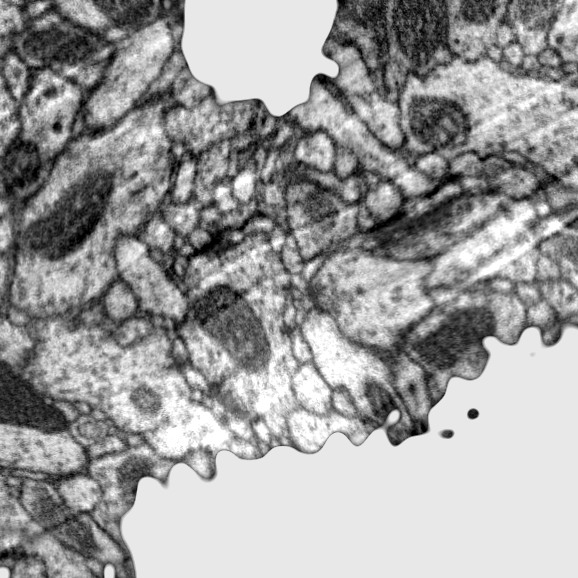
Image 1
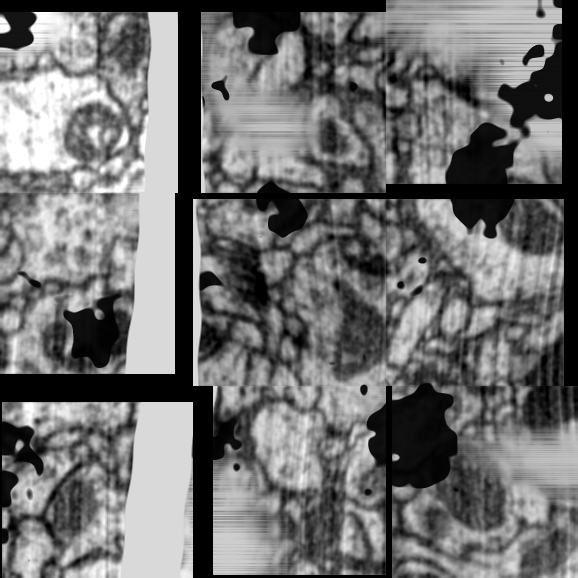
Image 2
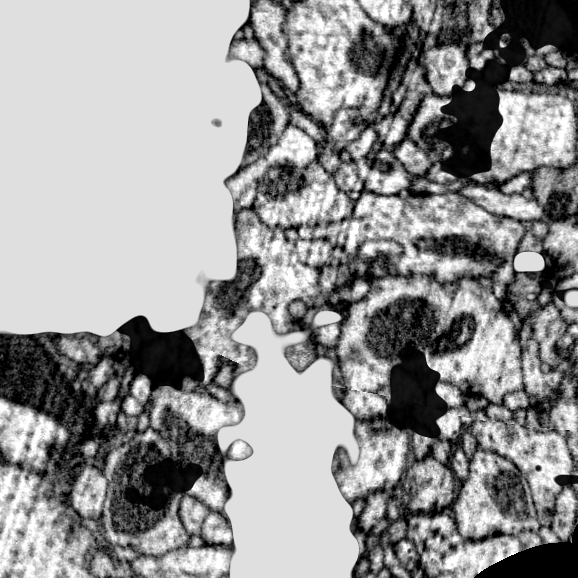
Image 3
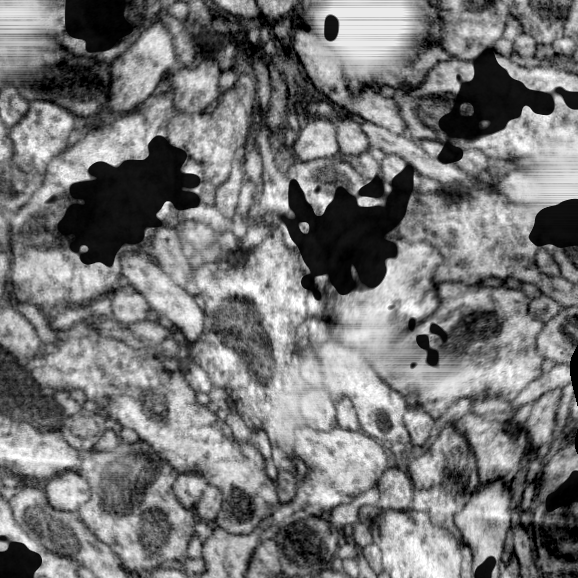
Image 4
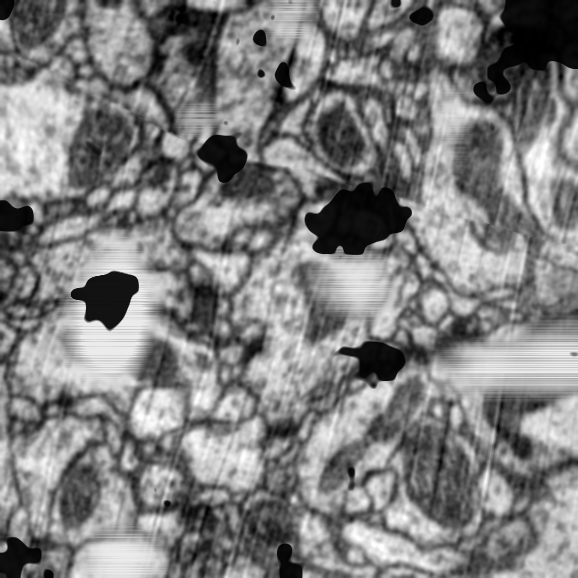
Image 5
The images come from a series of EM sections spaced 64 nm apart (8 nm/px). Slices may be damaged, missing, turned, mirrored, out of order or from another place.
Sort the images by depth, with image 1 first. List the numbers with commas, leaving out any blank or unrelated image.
1, 4, 2, 5, 3

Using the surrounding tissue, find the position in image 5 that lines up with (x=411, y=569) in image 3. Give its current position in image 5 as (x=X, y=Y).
(x=180, y=561)

